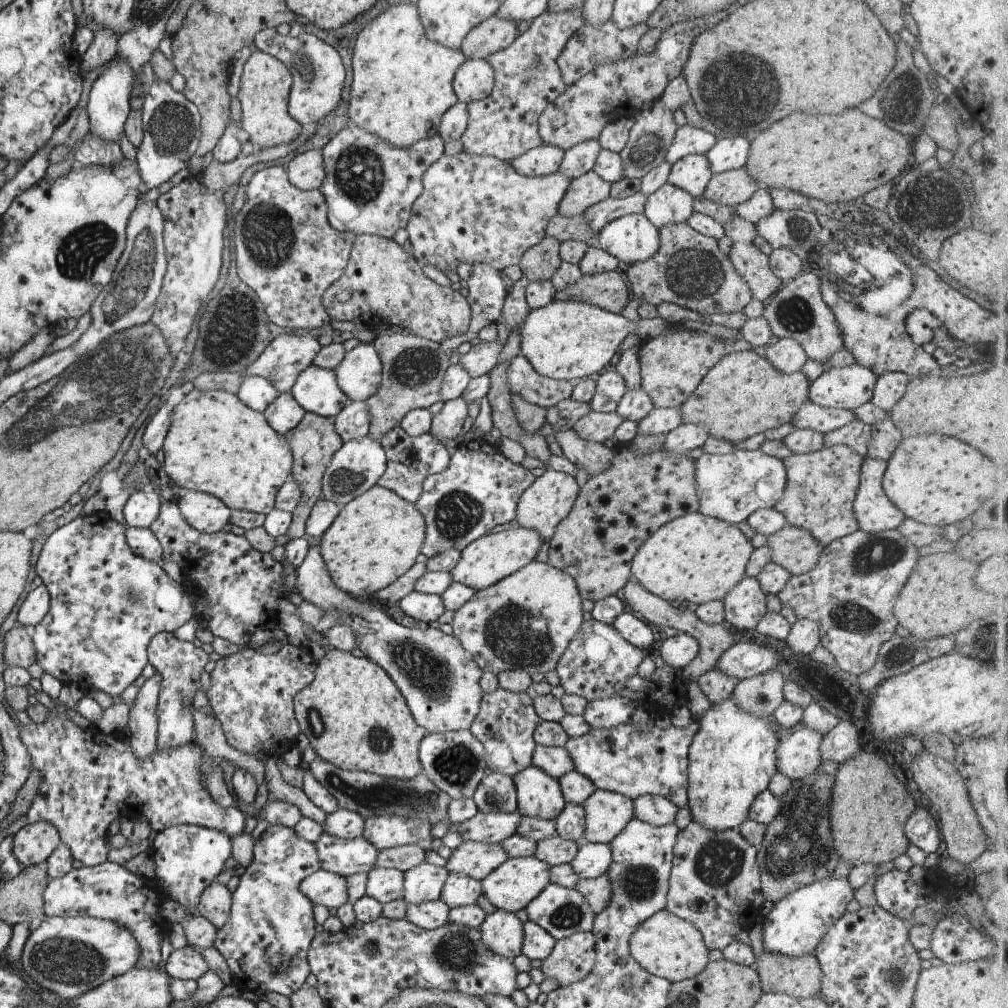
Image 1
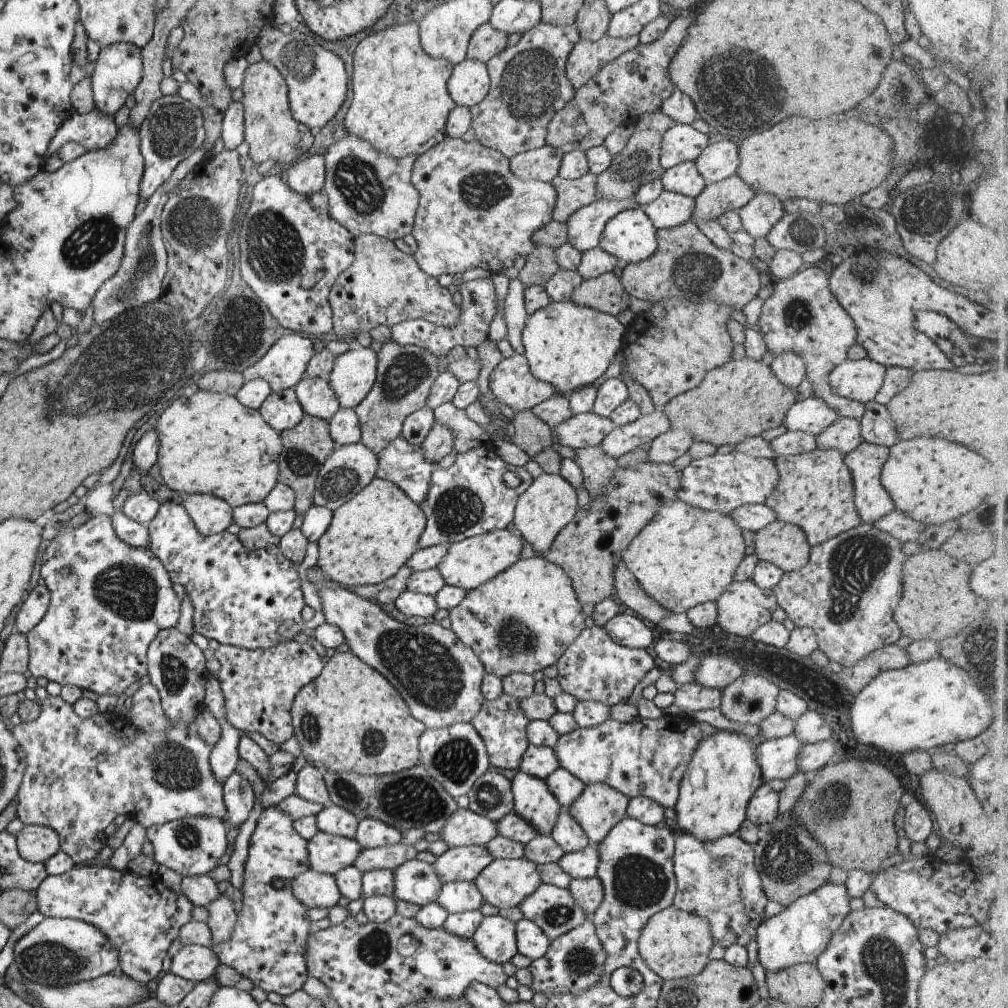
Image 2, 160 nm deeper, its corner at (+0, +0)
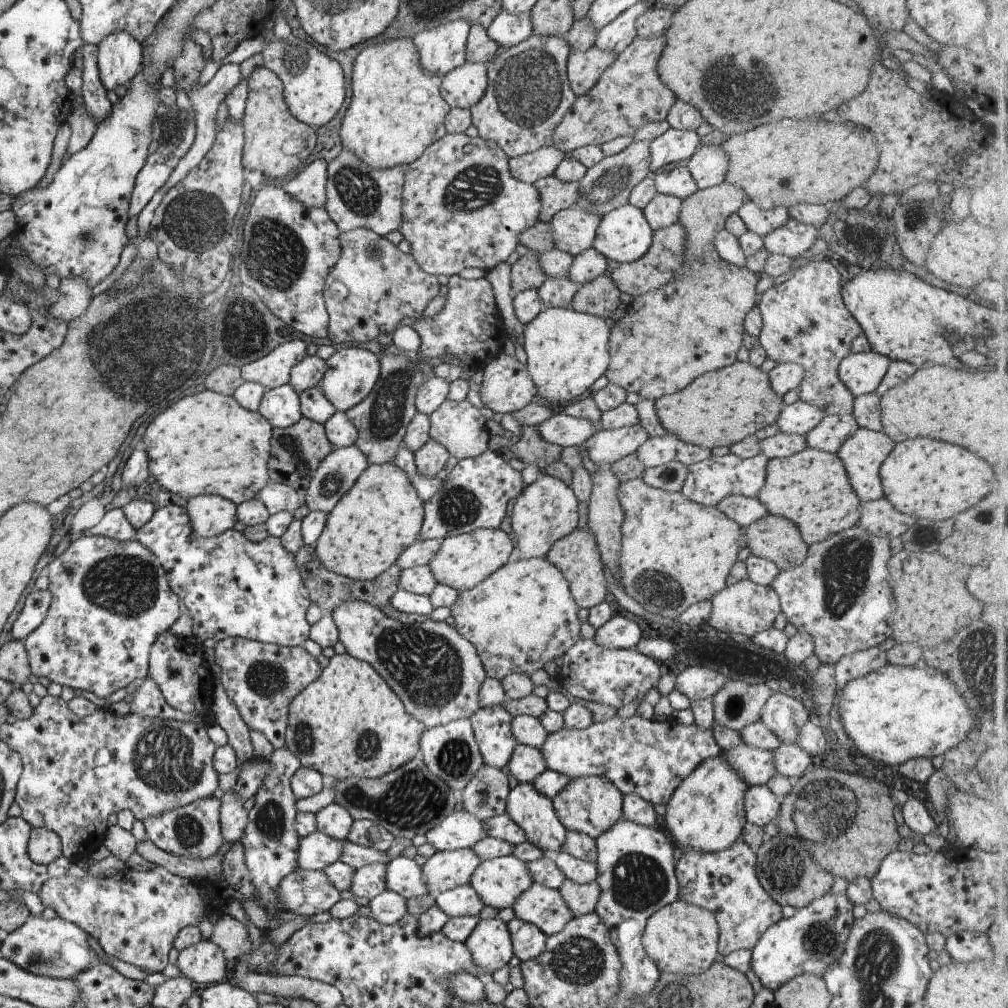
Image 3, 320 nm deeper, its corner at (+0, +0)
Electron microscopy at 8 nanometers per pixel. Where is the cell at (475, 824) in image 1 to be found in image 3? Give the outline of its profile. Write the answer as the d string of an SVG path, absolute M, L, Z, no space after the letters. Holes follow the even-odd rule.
M454 810L438 826L426 832L427 842L436 851L471 849L486 837L481 820L468 811Z

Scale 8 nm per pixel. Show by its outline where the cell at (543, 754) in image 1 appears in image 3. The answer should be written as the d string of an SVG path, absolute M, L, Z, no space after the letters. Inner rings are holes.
M517 744L508 761L507 769L520 783L532 783L534 778L547 769L540 749Z

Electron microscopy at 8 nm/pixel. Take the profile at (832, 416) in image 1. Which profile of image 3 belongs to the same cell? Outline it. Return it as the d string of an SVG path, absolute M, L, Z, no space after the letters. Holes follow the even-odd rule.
M799 400L784 406L777 416L776 424L782 433L805 436L825 416L822 409Z

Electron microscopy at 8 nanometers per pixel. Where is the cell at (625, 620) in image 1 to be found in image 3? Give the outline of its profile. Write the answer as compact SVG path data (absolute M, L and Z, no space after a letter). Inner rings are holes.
M616 614L604 626L596 629L592 640L604 648L634 649L641 636L636 622Z

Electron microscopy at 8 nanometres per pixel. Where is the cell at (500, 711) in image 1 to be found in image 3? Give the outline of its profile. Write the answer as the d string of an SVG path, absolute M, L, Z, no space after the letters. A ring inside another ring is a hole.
M498 705L480 708L469 719L483 762L504 769L517 745L511 731L513 716Z

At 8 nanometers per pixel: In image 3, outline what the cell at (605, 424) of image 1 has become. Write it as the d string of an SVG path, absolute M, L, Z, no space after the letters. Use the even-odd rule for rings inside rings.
M562 411L554 413L536 428L544 440L560 445L562 448L581 446L585 440L601 430L601 426L589 420L571 417Z

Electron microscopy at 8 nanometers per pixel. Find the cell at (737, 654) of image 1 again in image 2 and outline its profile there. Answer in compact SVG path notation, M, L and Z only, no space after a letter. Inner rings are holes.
M704 654L696 667L694 682L711 689L723 690L744 674L735 658Z

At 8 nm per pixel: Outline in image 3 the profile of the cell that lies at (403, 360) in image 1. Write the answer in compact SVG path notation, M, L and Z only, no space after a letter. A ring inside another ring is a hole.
M407 352L380 356L381 371L374 388L362 402L344 412L356 427L358 436L355 445L366 455L369 463L382 464L395 461L407 433L407 426L418 412L415 396L428 377L414 366L416 360L418 359L414 354Z

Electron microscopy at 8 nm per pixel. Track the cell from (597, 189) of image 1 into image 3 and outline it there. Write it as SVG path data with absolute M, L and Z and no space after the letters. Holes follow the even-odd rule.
M554 175L533 182L538 191L541 207L538 220L548 223L553 214L569 209L580 194L579 183L563 183Z

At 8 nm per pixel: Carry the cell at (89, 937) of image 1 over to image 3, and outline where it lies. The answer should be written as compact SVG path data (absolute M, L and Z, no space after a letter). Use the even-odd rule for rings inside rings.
M30 916L20 928L7 933L1 946L2 956L34 974L71 979L83 970L89 969L90 965L100 959L90 948L86 933L82 927L65 921L62 917L47 920L43 917Z

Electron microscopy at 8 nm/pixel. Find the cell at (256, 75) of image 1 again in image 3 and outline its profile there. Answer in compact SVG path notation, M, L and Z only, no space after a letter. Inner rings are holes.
M263 66L254 70L247 83L248 96L242 118L242 164L245 170L257 170L268 178L283 180L284 176L288 176L308 160L316 146L318 130L291 115L284 100L283 82L270 69Z

